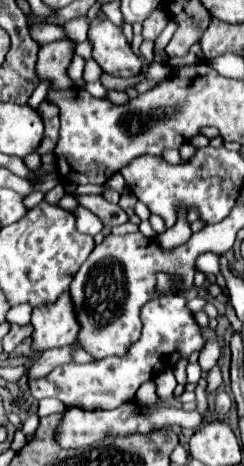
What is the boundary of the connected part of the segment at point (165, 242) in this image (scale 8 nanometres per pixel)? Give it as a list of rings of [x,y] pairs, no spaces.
[[[178,208],[176,224],[158,236],[158,244],[162,248],[174,248],[178,244],[184,244],[190,236],[192,236],[192,230],[190,230],[190,222],[186,218],[186,210]]]

